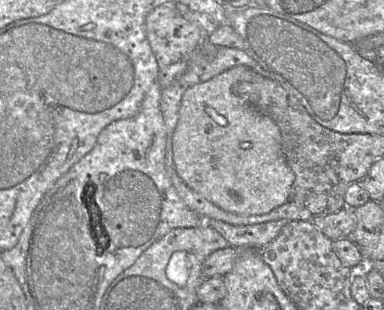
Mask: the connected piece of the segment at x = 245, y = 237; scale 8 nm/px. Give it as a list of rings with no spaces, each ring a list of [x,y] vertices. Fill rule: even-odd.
[[[218,220],[206,223],[221,234],[228,245],[238,249],[260,249],[275,239],[287,220],[277,220],[262,224],[236,226]]]

